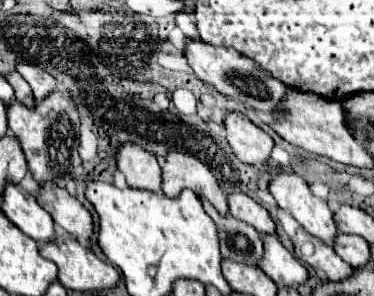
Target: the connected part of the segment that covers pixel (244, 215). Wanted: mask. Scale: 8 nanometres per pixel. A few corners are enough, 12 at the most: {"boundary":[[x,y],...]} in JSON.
{"boundary":[[244,193],[228,195],[230,215],[262,235],[276,233],[268,211]]}

